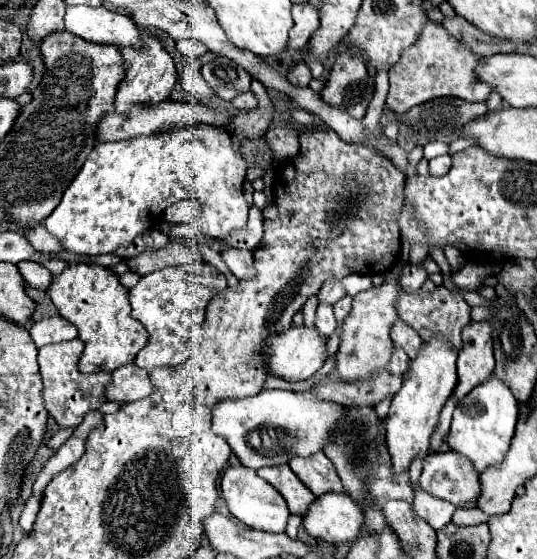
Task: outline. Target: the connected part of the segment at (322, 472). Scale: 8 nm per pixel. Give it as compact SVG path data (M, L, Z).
M316 452L308 458L294 456L290 462L290 468L294 474L316 494L326 494L326 492L344 492L342 482L338 478L338 472L334 464L326 458L324 452Z

